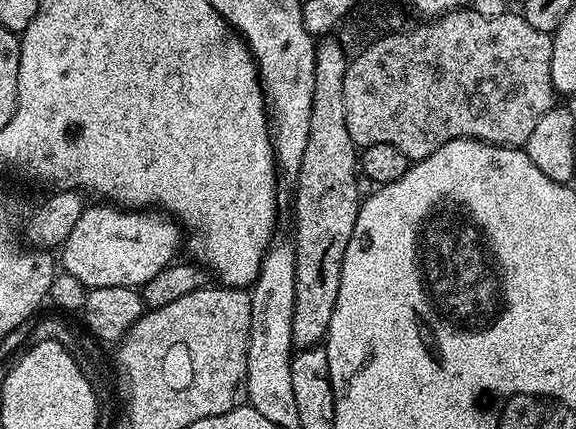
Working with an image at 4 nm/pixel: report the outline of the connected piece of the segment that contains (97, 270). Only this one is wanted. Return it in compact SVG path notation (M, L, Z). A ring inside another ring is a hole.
M104 202L96 203L100 204L94 205L93 208L92 205L85 207L82 218L74 222L74 230L70 230L62 245L63 271L78 278L78 282L82 282L85 289L102 286L126 286L139 289L177 259L176 251L180 248L181 229L167 215L156 210L125 210L123 207L109 206Z

